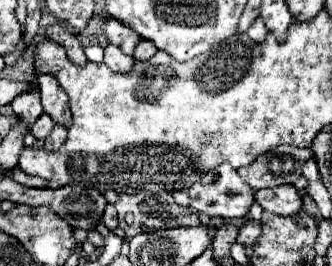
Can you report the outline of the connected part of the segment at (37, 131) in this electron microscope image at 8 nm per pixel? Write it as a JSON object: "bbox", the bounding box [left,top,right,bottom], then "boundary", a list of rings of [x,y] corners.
{"bbox":[31,114,55,140],"boundary":[[[41,114],[41,116],[37,118],[37,122],[31,126],[31,134],[33,134],[35,138],[39,138],[39,140],[45,140],[45,138],[49,136],[49,132],[53,130],[53,124],[55,124],[55,122],[51,122],[51,116],[49,116],[49,114]]]}

